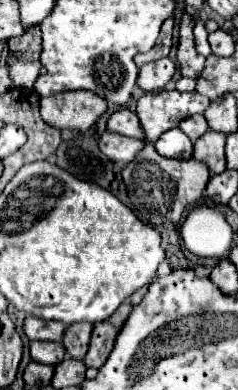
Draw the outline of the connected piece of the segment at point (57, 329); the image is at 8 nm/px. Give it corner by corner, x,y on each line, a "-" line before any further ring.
28,316
24,320
24,334
28,336
28,340
62,340
66,326
62,322
48,322
36,316

